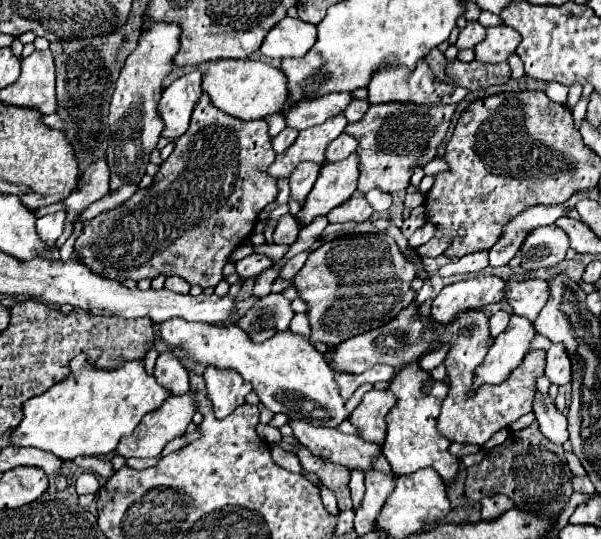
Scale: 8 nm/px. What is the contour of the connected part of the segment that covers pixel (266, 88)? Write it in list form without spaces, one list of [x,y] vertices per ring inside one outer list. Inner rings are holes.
[[[255,60],[209,62],[205,66],[205,78],[201,86],[211,96],[211,102],[219,110],[241,120],[255,120],[255,118],[265,118],[269,114],[277,114],[281,112],[281,108],[285,108],[285,100],[289,98],[287,76],[279,68]]]

